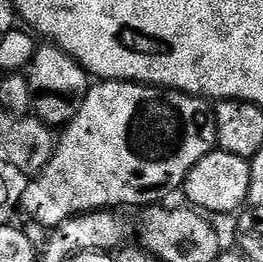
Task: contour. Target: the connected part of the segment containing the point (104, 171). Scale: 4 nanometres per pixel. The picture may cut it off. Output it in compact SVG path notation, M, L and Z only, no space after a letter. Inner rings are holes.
M104 80L91 85L81 110L63 129L48 166L33 177L22 192L22 204L38 216L46 230L53 230L83 212L130 206L150 206L185 183L192 166L215 151L218 142L213 103L179 88L138 84L128 80Z

